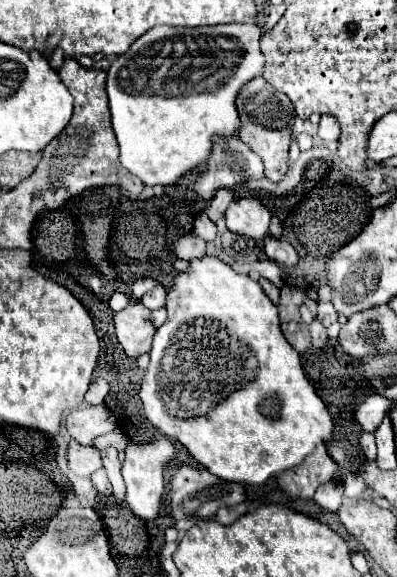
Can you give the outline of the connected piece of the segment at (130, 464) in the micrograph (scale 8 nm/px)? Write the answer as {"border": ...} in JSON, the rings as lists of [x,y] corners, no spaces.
{"border":[[[167,438],[148,444],[127,442],[126,459],[122,463],[122,477],[126,483],[126,503],[130,511],[142,521],[154,521],[160,511],[160,501],[164,493],[164,465],[168,457],[174,457],[174,445]]]}

